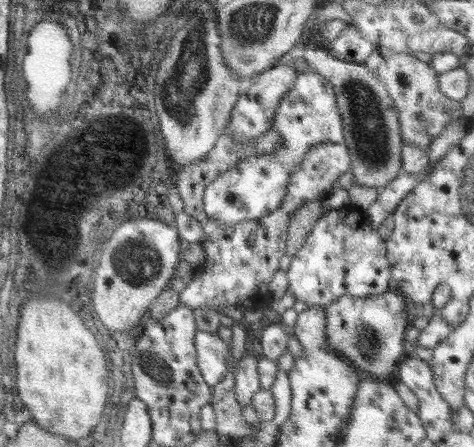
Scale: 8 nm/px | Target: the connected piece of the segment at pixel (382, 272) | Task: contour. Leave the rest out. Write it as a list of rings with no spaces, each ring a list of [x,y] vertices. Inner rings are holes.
[[[351,204],[331,209],[316,221],[302,248],[291,258],[289,288],[298,301],[325,307],[341,296],[367,297],[391,289],[385,239],[372,229],[364,211]]]

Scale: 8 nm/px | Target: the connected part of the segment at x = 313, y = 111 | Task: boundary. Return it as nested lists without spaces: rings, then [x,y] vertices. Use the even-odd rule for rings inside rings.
[[[307,69],[304,72],[297,72],[297,79],[295,80],[294,86],[282,97],[280,104],[274,111],[271,120],[271,129],[278,131],[279,135],[283,138],[283,142],[281,142],[281,146],[279,146],[278,150],[275,150],[275,152],[271,152],[271,154],[257,154],[257,156],[253,156],[249,153],[243,154],[243,157],[239,164],[237,164],[234,168],[231,168],[228,172],[223,172],[221,176],[212,181],[212,184],[209,184],[208,188],[204,189],[203,209],[209,217],[218,219],[222,222],[234,224],[243,220],[257,219],[260,218],[260,216],[264,216],[265,214],[272,212],[274,209],[277,209],[279,207],[281,200],[284,199],[284,196],[286,196],[290,175],[293,173],[293,170],[296,167],[301,165],[303,156],[306,154],[306,152],[310,150],[310,148],[312,148],[315,144],[320,143],[344,143],[342,119],[340,116],[340,111],[338,110],[336,93],[333,89],[332,83],[328,82],[328,79],[324,78],[324,76],[322,76],[321,74],[318,74],[317,72],[314,72],[310,69]]]

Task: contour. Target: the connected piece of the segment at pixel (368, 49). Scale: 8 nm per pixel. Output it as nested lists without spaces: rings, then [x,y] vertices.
[[[348,24],[330,44],[330,54],[343,61],[364,63],[376,45],[366,40],[357,27]]]

